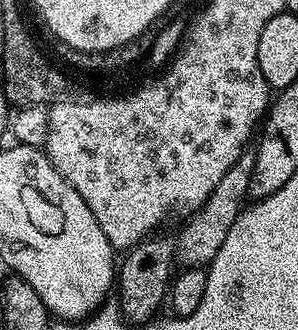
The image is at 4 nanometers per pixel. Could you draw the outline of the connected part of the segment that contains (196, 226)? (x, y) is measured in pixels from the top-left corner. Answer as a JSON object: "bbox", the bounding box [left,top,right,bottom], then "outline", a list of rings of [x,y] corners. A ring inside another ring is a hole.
{"bbox":[175,149,254,268],"outline":[[[247,149],[224,173],[223,179],[216,184],[216,189],[208,193],[208,201],[200,205],[200,209],[193,212],[186,220],[186,225],[181,229],[175,240],[175,262],[181,268],[209,266],[220,251],[220,246],[224,245],[224,240],[231,232],[232,225],[242,214],[248,203],[248,194],[250,192],[250,181],[254,172],[254,151]]]}

